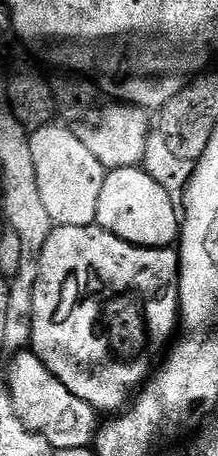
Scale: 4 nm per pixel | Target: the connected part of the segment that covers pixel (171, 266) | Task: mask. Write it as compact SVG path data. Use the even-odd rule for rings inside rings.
M95 224L90 226L56 226L50 232L40 253L38 278L34 284L34 324L32 325L30 346L46 364L50 373L58 380L62 380L62 384L66 384L66 388L70 388L70 392L74 392L74 396L86 400L98 412L104 412L104 410L112 410L108 412L123 411L129 405L133 395L143 387L145 382L149 381L154 367L161 361L165 351L169 349L170 343L177 333L179 320L180 255L175 249L167 246L135 246Z

